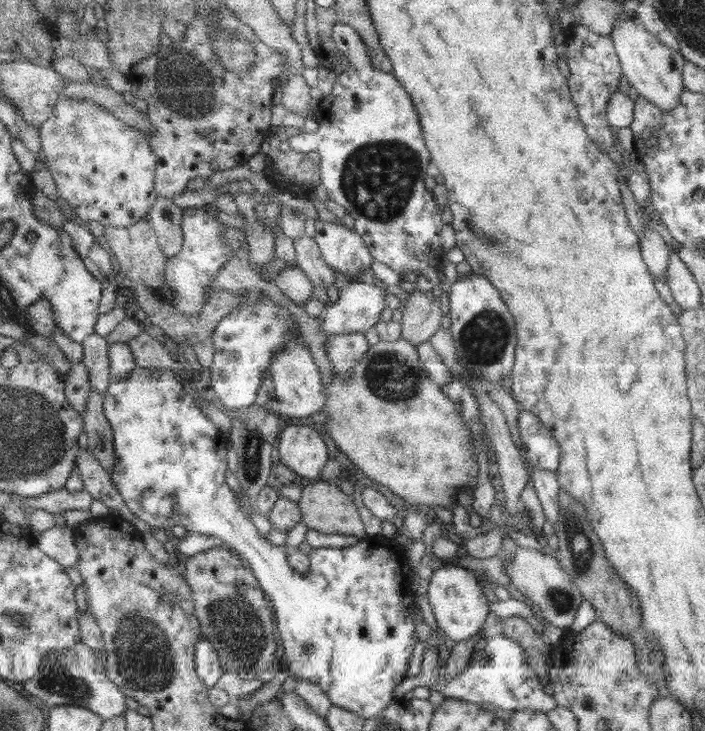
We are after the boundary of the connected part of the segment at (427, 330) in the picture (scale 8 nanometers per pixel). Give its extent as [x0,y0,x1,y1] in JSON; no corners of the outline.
[402,292,443,344]

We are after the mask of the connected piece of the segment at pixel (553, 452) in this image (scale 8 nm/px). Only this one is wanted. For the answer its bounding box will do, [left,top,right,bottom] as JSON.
[518,410,562,474]

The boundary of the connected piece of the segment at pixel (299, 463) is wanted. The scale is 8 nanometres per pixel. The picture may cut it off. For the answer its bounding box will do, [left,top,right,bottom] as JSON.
[279,425,329,479]

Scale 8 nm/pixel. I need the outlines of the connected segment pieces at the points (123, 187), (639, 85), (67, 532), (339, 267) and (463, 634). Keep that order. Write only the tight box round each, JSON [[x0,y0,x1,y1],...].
[[40,97,158,227],[608,18,686,110],[37,526,79,569],[314,218,374,281],[428,566,490,643]]

